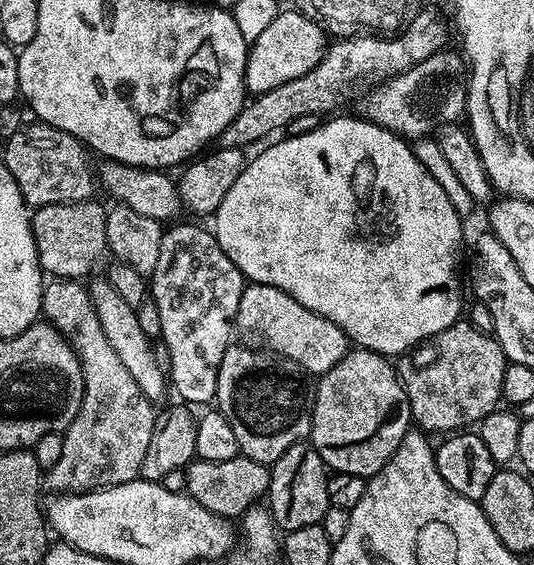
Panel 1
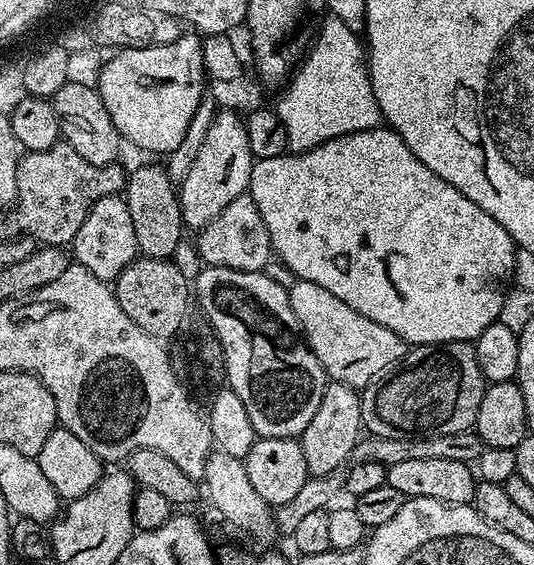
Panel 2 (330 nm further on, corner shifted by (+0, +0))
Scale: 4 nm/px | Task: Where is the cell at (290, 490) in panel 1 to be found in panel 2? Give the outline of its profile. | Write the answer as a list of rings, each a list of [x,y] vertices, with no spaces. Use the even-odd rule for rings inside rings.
[[[325,383],[318,411],[314,413],[314,418],[310,418],[310,426],[306,426],[298,439],[302,454],[306,454],[309,477],[328,476],[341,471],[351,461],[352,451],[362,439],[360,392],[345,384]]]

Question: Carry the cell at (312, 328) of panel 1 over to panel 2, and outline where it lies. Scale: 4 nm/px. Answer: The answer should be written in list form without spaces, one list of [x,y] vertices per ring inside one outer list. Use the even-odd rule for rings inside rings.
[[[293,279],[291,283],[287,285],[288,297],[294,318],[298,318],[300,335],[314,358],[318,358],[329,381],[363,390],[403,360],[406,342],[394,334],[394,330],[386,330],[386,326],[370,322],[366,314],[358,314],[358,310],[346,306],[342,298],[334,298],[334,294],[318,286],[318,282]]]

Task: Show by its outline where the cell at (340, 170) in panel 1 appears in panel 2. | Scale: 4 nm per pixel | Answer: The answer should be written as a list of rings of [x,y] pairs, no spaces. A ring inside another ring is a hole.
[[[381,126],[327,140],[308,152],[256,160],[252,165],[248,192],[254,206],[258,206],[262,214],[262,222],[266,222],[275,259],[277,261],[280,259],[293,272],[291,275],[295,279],[318,282],[318,286],[330,290],[334,298],[342,298],[346,306],[358,310],[358,314],[366,314],[370,322],[378,322],[378,326],[386,326],[386,330],[394,330],[394,334],[398,334],[409,345],[441,344],[451,340],[475,342],[482,334],[482,330],[486,330],[486,326],[497,323],[501,319],[500,311],[504,308],[504,279],[508,280],[513,275],[518,249],[516,241],[493,216],[486,214],[486,210],[482,210],[482,206],[474,206],[474,202],[470,202],[466,194],[450,186],[446,178],[434,174],[434,170],[430,170],[426,162],[418,162],[418,158],[414,158],[410,146],[406,146],[399,132]]]

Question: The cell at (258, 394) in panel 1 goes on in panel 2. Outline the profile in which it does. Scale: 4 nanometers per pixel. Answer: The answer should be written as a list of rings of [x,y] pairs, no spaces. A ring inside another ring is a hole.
[[[204,266],[201,269],[196,280],[194,276],[194,300],[200,303],[208,319],[207,327],[216,335],[224,351],[227,387],[242,398],[257,437],[299,438],[306,426],[310,426],[310,418],[314,418],[322,402],[326,377],[318,358],[314,358],[300,335],[298,318],[294,318],[294,310],[290,308],[287,287],[268,276],[267,271],[247,272],[222,266]]]

